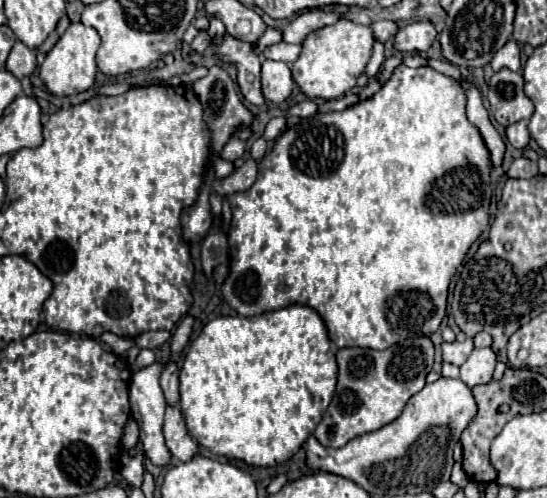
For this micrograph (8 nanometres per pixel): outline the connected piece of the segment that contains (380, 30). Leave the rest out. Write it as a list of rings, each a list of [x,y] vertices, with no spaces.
[[[375,21],[375,23],[371,23],[371,29],[373,29],[375,39],[385,43],[387,39],[391,39],[399,31],[399,25],[395,21]]]

